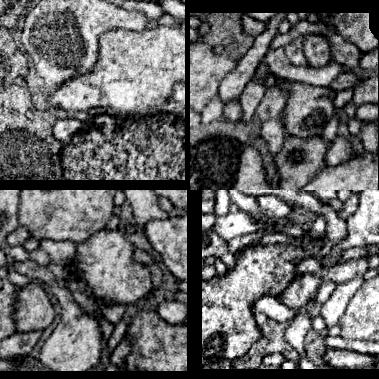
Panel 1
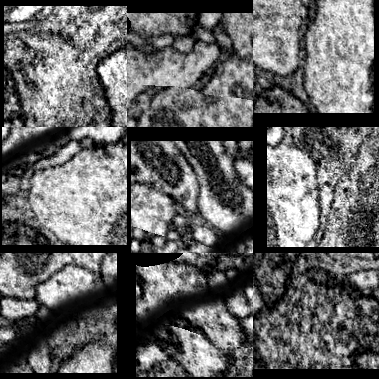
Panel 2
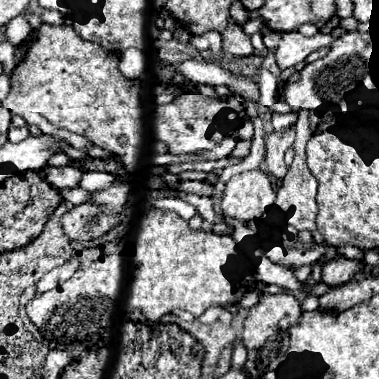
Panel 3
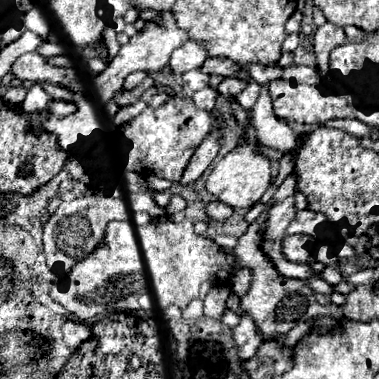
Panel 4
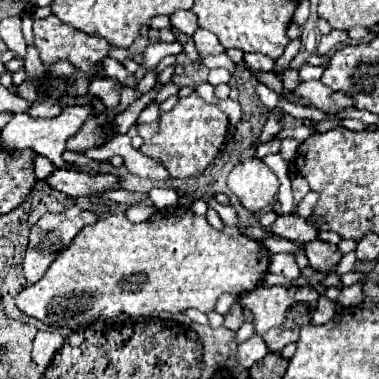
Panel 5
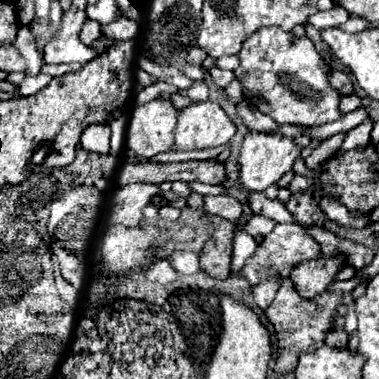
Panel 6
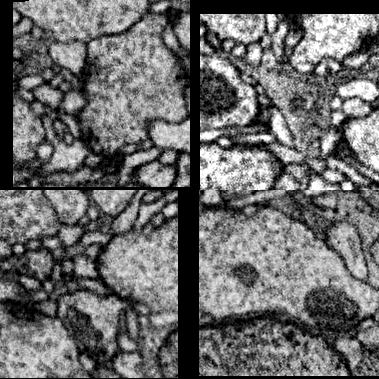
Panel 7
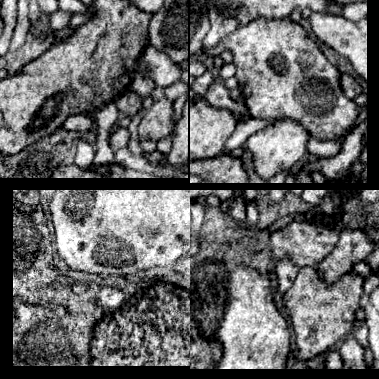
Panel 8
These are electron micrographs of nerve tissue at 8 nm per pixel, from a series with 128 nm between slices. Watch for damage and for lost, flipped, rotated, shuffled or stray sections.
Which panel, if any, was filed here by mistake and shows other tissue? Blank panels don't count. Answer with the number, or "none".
none

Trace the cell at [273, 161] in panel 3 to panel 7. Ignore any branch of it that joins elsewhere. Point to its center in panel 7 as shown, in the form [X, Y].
[286, 188]

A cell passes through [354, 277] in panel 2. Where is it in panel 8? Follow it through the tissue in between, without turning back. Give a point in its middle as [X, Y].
[110, 298]

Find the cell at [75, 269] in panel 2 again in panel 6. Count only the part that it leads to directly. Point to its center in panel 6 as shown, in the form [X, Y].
[265, 157]

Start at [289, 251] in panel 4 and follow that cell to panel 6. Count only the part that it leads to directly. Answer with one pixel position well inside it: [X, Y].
[304, 207]

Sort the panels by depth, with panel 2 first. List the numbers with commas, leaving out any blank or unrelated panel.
2, 8, 6, 1, 4, 5, 7, 3

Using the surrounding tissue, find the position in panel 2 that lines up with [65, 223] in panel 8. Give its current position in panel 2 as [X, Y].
[314, 214]

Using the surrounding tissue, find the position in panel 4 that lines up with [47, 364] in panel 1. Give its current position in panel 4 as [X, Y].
[220, 188]

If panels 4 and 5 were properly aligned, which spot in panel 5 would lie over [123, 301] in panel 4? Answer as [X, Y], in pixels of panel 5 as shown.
[108, 305]

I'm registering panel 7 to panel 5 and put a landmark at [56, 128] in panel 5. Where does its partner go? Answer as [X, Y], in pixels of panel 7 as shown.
[145, 125]

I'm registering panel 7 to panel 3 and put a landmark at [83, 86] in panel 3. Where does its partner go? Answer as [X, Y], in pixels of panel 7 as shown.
[123, 78]

